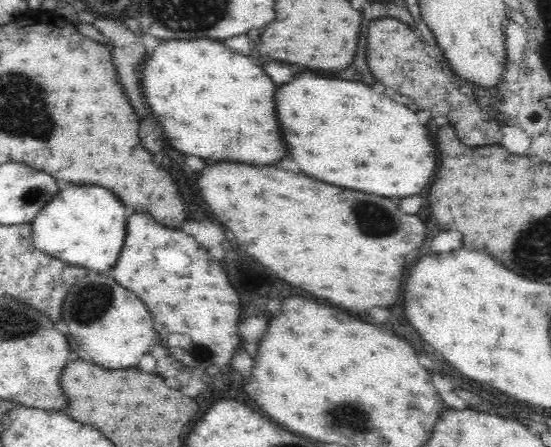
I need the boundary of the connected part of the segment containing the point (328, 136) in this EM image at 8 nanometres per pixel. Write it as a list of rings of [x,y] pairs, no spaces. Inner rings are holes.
[[[299,74],[275,92],[277,122],[283,140],[303,174],[385,198],[405,198],[425,190],[435,174],[437,152],[417,116],[351,80]]]

